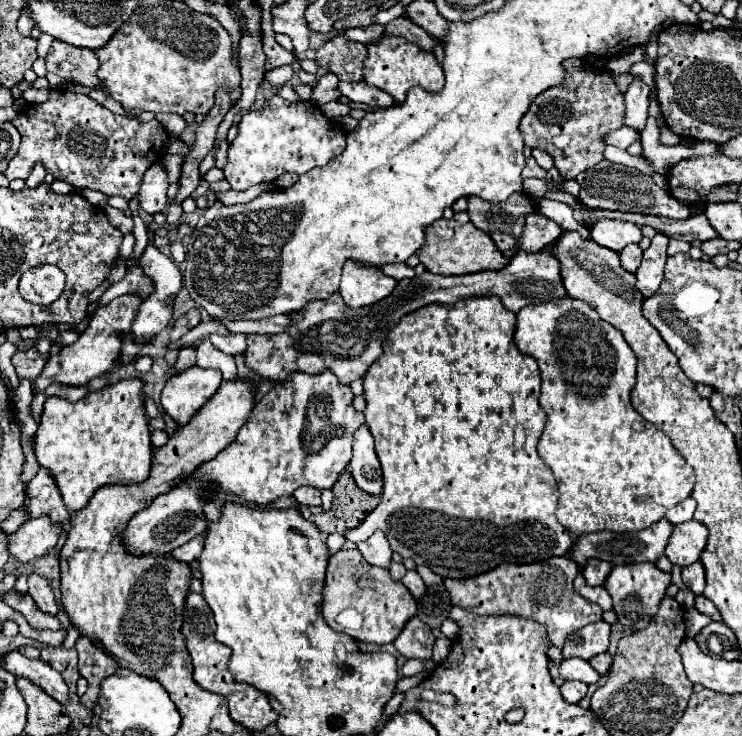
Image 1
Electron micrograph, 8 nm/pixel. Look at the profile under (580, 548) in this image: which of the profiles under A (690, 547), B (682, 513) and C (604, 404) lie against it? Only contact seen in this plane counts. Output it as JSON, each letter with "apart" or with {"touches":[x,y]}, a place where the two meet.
{"A":{"touches":[667,540]},"B":{"touches":[669,521]},"C":{"touches":[622,531]}}

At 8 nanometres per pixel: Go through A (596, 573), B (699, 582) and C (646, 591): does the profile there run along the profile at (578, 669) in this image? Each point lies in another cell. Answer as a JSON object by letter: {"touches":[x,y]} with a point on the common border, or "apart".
{"A":"apart","B":"apart","C":"apart"}

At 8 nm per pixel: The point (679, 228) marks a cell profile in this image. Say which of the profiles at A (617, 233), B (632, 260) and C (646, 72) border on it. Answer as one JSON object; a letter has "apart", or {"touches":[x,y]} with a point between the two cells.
{"A":{"touches":[618,219]},"B":"apart","C":"apart"}

